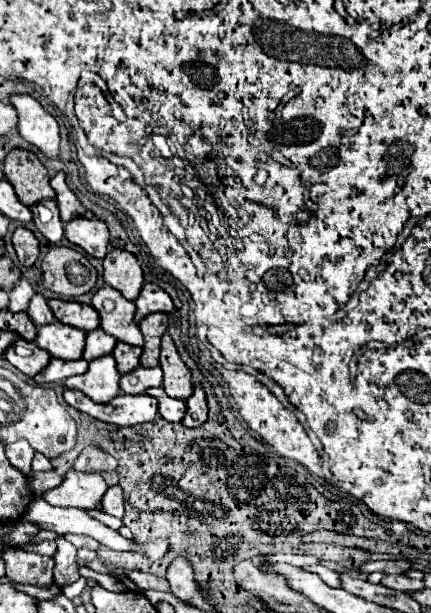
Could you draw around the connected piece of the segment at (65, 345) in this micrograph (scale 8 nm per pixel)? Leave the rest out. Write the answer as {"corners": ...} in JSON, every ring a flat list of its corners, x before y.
{"corners":[[59,321,51,325,43,325,37,333,35,343,49,351,51,357,57,359,79,359,83,357,83,345,85,345,85,335,81,329,67,327]]}

